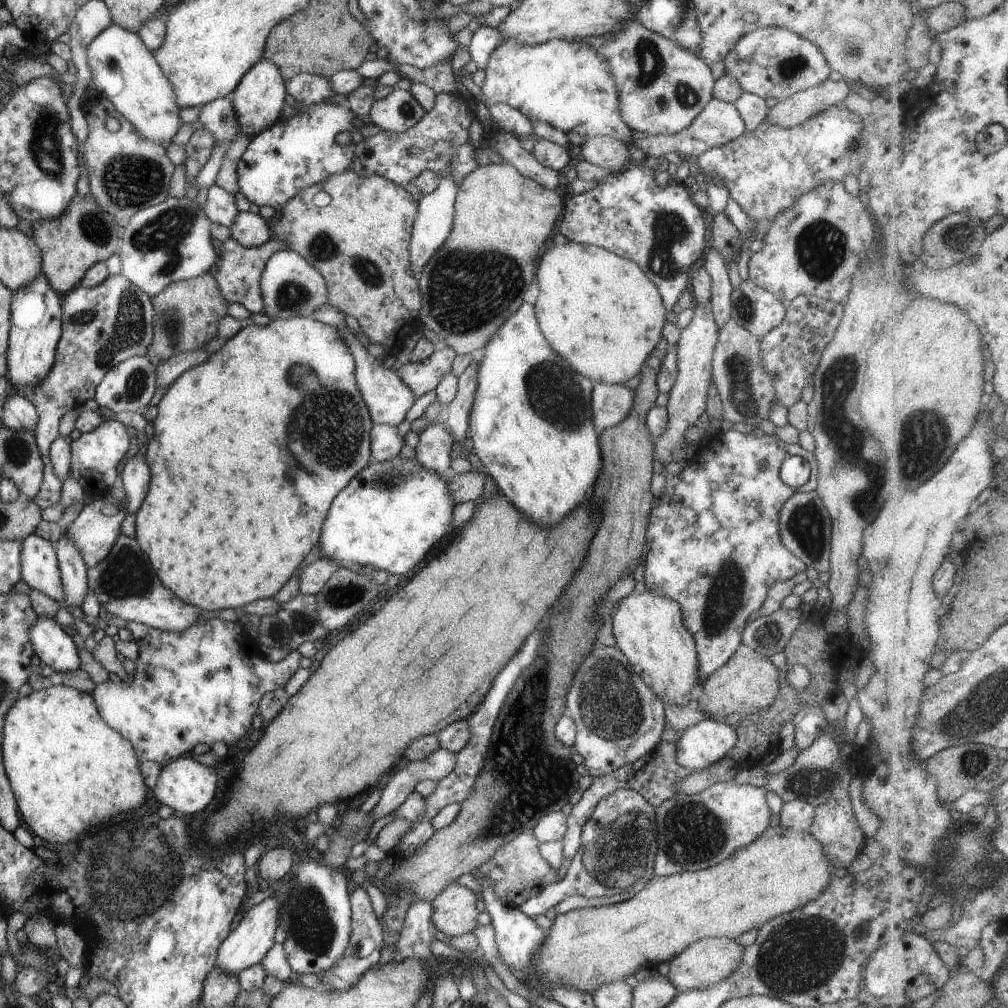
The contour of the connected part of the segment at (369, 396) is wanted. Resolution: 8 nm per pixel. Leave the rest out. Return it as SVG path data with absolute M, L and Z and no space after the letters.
M325 304L312 314L311 320L334 326L338 330L339 336L350 348L354 360L356 385L368 408L372 422L397 426L405 418L406 412L415 402L416 397L411 392L411 389L401 380L399 374L389 369L386 361L379 361L377 358L375 359L375 357L367 354L365 347L359 343L355 336L353 337L353 332L346 326L345 317L338 308Z

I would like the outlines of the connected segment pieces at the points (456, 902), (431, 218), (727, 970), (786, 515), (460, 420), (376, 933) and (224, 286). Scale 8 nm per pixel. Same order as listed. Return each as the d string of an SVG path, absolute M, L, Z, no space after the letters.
M451 881L430 902L433 926L449 937L471 933L477 926L476 901L474 891Z
M444 173L439 175L439 184L432 193L424 194L416 206L416 217L412 222L410 241L408 244L409 268L413 272L419 272L421 266L431 258L431 254L443 244L449 236L452 227L453 203L456 195L456 184L453 179Z
M707 937L696 940L669 960L666 977L679 993L690 990L702 991L711 987L713 983L722 981L735 970L736 964L739 964L741 960L744 948L736 939L729 937Z
M816 491L796 492L792 494L777 513L779 540L793 556L796 556L807 568L825 572L829 568L831 519Z
M475 352L472 357L472 361L458 377L455 396L447 405L448 416L442 423L454 441L463 440L468 436L468 416L475 394L477 360L480 356Z
M358 885L348 896L348 901L350 902L350 937L338 962L319 975L321 980L319 990L342 991L354 985L363 972L377 963L380 948L383 946L380 922L377 921L373 909L371 909L371 902L365 893L365 889Z
M229 237L221 244L221 252L218 254L217 274L215 274L216 286L223 298L228 303L237 303L245 307L251 314L261 314L264 308L261 298L259 279L267 260L277 251L285 251L286 246L279 239L269 239L258 247L241 246L236 240Z

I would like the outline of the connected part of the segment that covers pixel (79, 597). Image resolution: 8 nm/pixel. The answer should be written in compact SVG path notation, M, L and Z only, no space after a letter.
M60 535L55 542L55 552L59 565L59 574L64 592L63 605L67 608L79 608L88 591L86 570L88 566L82 559L80 550L67 537Z

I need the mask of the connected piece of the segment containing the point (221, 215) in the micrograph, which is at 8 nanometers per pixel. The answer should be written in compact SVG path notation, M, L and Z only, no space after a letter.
M216 184L208 188L207 198L204 203L206 217L211 222L221 224L221 226L230 227L237 216L237 206L233 200L233 195L225 192Z

